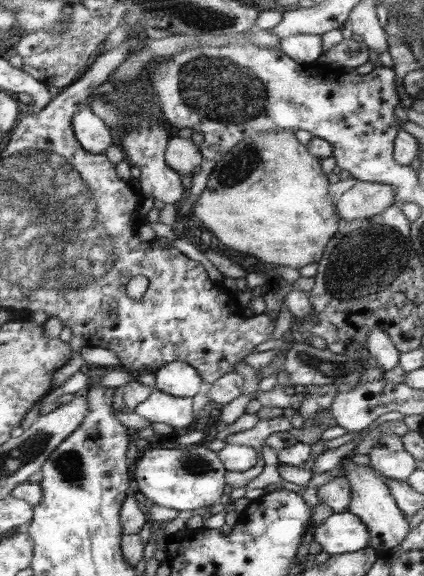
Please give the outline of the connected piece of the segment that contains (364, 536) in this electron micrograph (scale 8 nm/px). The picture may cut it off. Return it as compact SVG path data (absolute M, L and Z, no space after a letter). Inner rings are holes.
M334 512L316 528L313 539L330 555L347 554L370 546L371 531L352 512Z

